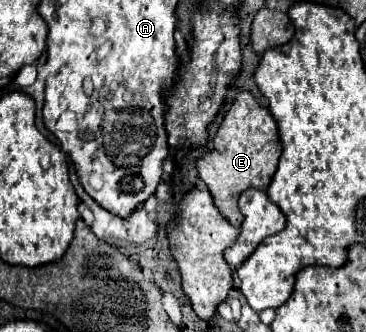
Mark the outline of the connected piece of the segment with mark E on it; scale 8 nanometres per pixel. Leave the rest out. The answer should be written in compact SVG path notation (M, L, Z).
M239 91L235 103L227 111L215 135L215 149L203 153L203 157L197 161L199 177L209 187L215 207L225 215L225 219L231 225L239 227L243 223L243 215L237 207L239 195L249 187L265 191L277 169L279 155L281 155L279 129L269 109L263 109L249 91Z

